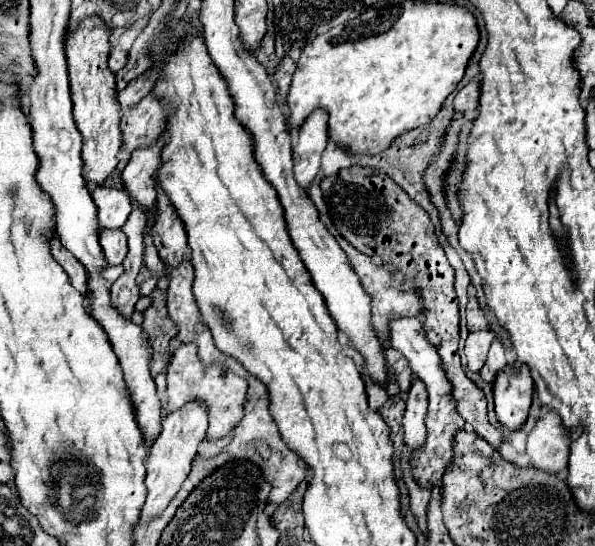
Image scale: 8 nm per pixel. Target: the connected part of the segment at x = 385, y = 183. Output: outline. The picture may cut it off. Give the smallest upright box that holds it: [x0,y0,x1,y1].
[322,165,502,447]

